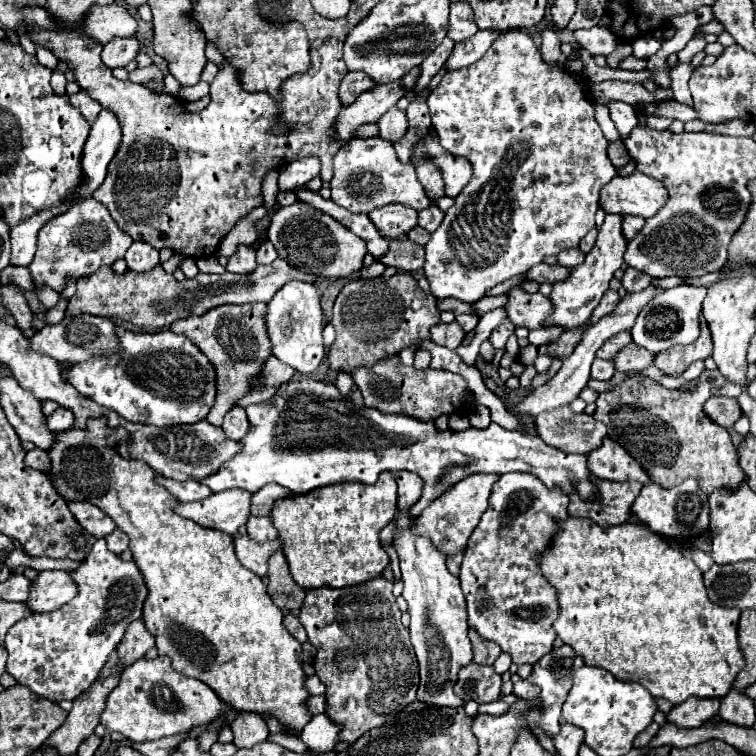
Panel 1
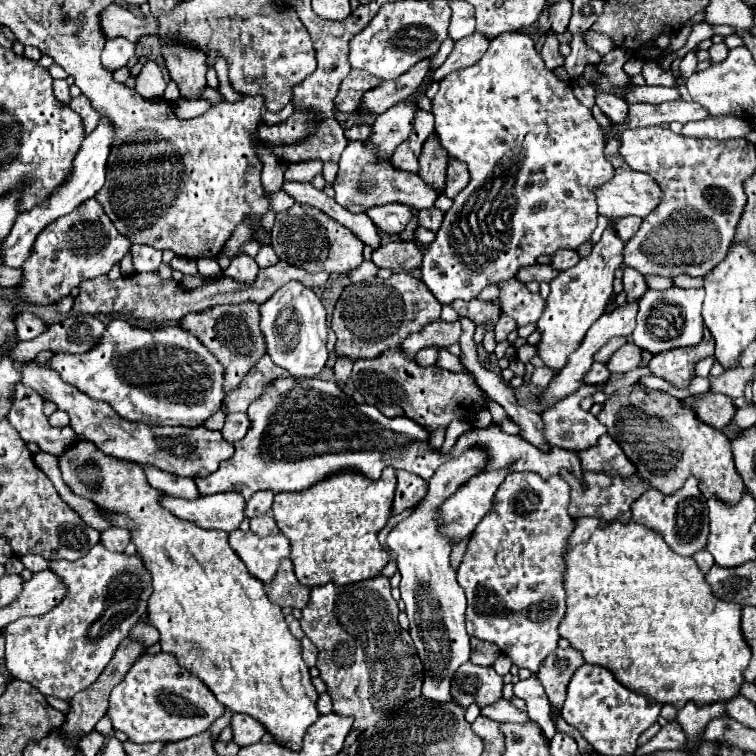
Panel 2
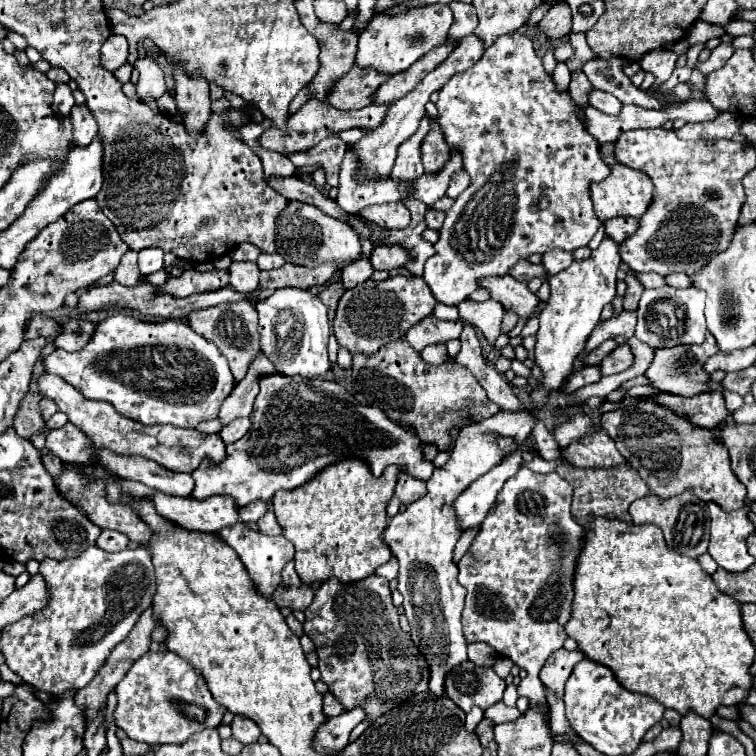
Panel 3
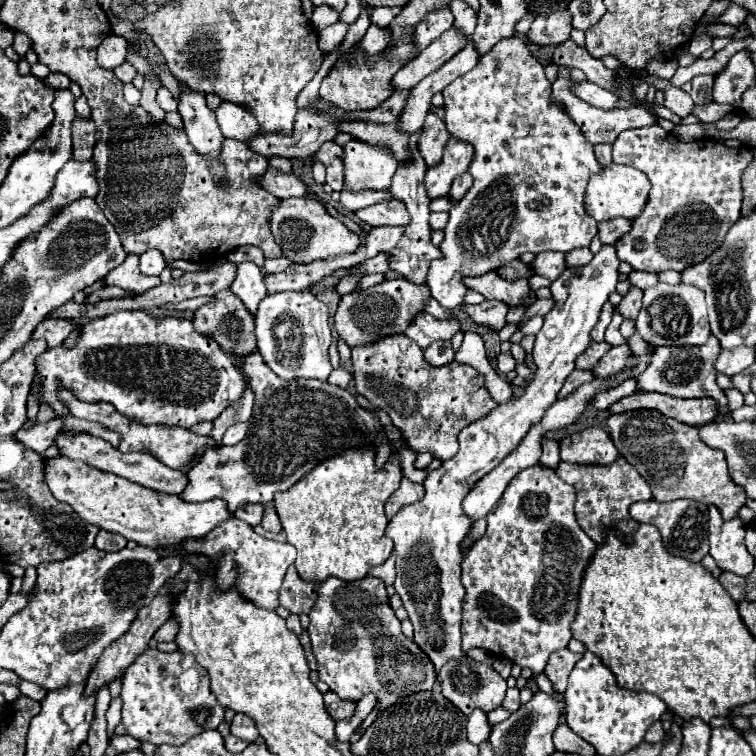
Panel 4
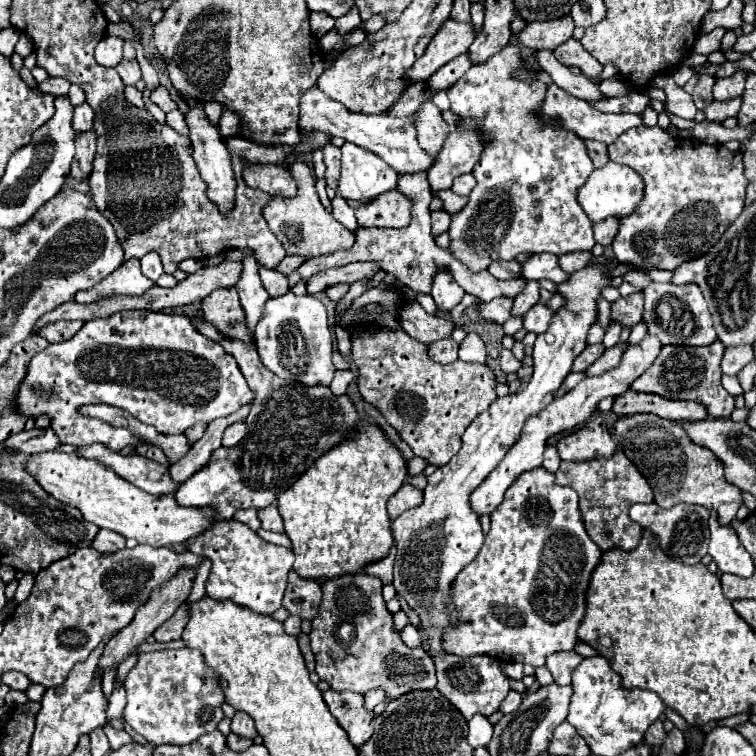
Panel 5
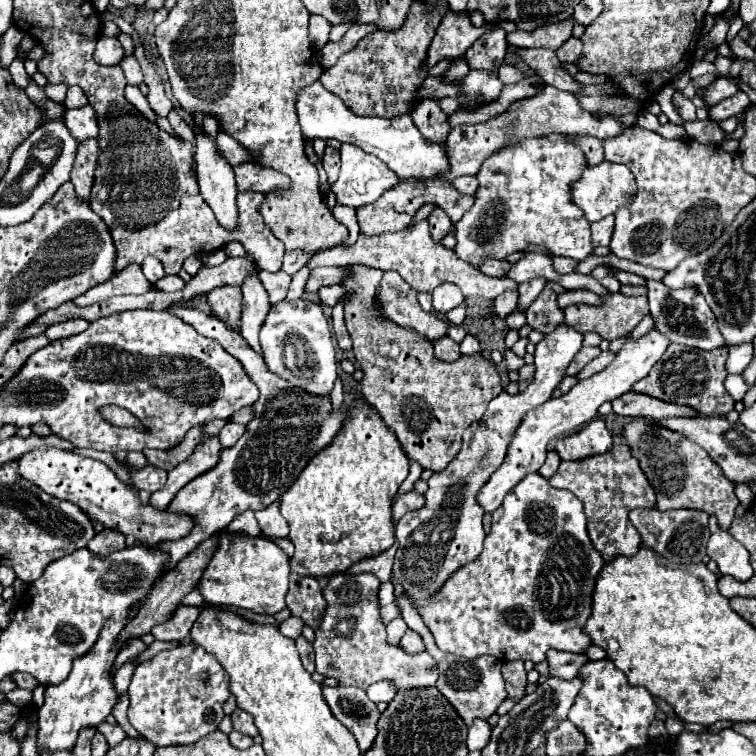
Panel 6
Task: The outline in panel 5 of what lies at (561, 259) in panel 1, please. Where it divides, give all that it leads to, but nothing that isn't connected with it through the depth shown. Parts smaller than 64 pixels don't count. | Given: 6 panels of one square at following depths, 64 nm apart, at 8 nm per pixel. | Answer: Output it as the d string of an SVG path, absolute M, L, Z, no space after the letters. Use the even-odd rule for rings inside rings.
M542 252L542 254L532 254L526 262L520 264L520 278L524 278L524 280L548 278L556 284L562 284L562 280L566 280L568 274L560 270L556 256Z

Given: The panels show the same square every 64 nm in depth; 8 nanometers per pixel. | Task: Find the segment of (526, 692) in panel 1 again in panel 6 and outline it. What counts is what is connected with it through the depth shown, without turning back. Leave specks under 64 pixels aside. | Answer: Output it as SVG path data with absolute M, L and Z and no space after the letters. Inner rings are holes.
M528 474L504 498L502 506L492 512L492 528L486 534L480 556L456 570L432 600L416 602L410 594L404 596L420 614L422 622L432 632L436 646L462 658L496 656L498 660L546 660L550 648L566 652L586 652L592 640L582 630L582 622L592 614L592 592L596 576L604 560L592 548L586 532L586 516L580 500L568 492L548 484L540 474Z

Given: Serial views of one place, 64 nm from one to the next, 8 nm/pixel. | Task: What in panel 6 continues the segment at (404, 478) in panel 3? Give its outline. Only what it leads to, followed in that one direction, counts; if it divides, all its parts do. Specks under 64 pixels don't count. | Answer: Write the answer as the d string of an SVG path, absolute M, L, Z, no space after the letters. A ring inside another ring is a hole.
M412 490L412 492L408 492L408 494L402 494L402 496L398 496L398 498L394 500L394 504L392 504L392 520L396 522L396 520L400 520L404 514L408 514L408 512L412 512L412 510L418 510L418 508L422 508L422 506L424 506L424 496L418 494L416 490Z

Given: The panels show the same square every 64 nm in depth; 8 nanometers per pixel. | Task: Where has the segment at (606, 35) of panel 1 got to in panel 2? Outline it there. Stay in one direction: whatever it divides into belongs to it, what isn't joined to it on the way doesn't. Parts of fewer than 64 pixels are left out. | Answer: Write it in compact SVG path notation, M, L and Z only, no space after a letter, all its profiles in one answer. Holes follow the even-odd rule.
M588 30L588 32L584 32L582 36L586 38L588 46L594 48L594 50L596 50L598 54L602 54L602 56L612 50L612 40L610 40L608 36L604 36L604 34L598 34L598 32L594 32L594 30Z

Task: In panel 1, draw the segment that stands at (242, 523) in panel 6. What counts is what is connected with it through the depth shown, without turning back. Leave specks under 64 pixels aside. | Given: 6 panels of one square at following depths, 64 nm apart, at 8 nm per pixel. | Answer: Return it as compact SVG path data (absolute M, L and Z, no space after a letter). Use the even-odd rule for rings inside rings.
M266 484L264 488L252 494L252 508L250 508L252 516L270 516L270 510L276 498L284 498L284 496L290 496L286 488L276 484Z

